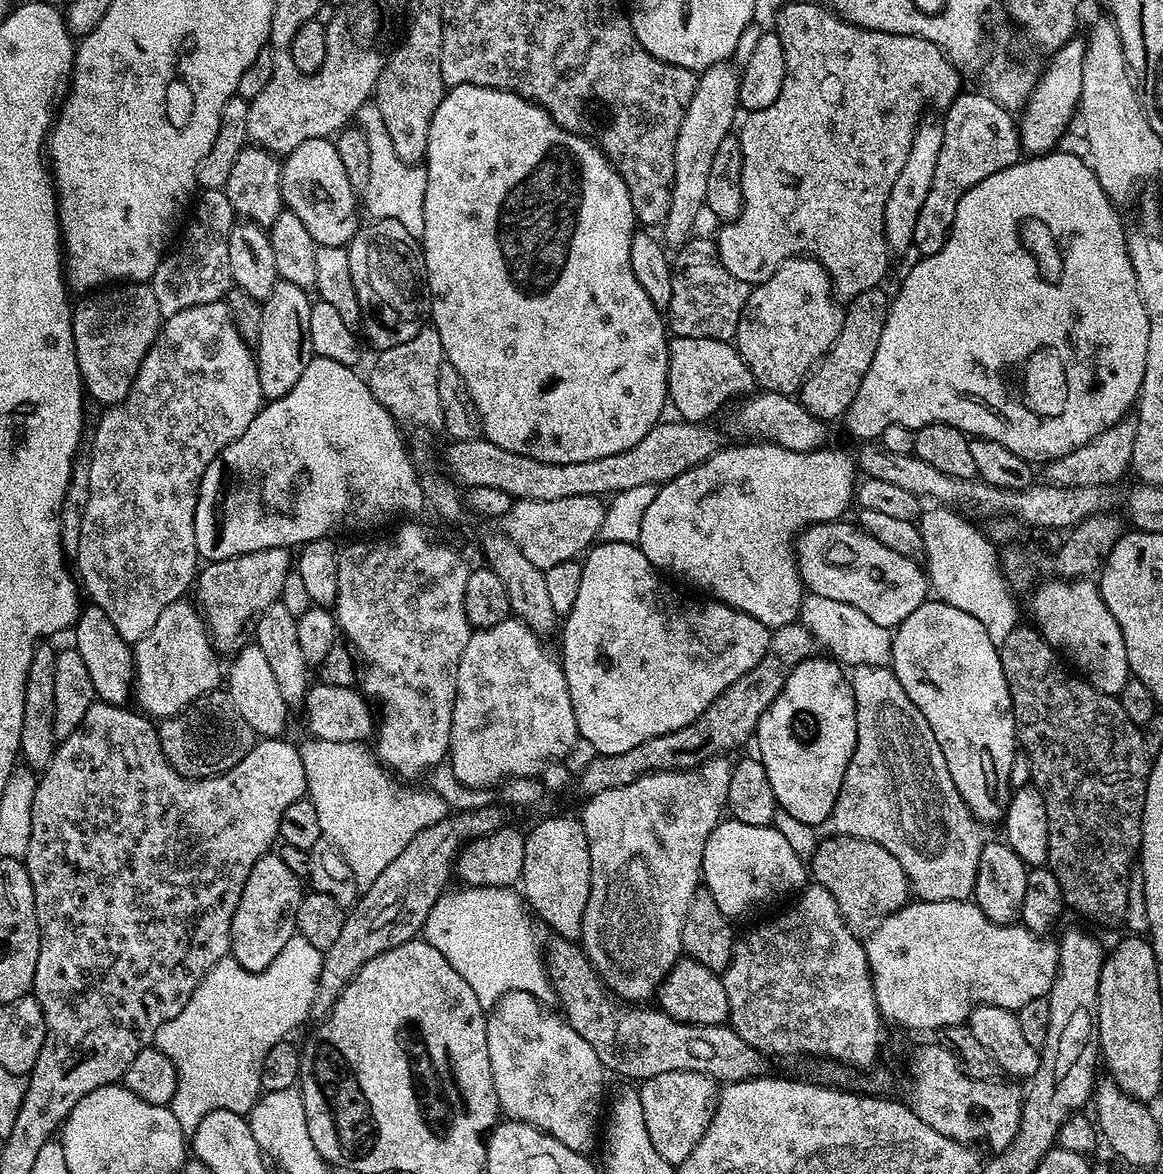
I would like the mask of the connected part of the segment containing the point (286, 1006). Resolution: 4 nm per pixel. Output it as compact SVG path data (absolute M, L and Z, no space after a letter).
M298 934L290 938L290 942L286 942L286 946L282 950L282 954L278 954L278 958L274 958L274 962L270 962L270 966L261 972L251 972L246 970L231 954L220 959L213 968L208 971L202 978L202 982L190 994L190 1002L186 1002L186 1006L182 1006L182 1014L174 1014L174 1018L170 1018L169 1022L163 1023L155 1032L153 1040L154 1046L160 1052L166 1054L170 1058L170 1062L174 1062L176 1073L178 1074L178 1086L174 1090L174 1098L170 1105L174 1118L178 1118L178 1126L182 1126L185 1134L191 1134L198 1130L198 1124L202 1122L202 1118L206 1118L208 1114L214 1114L214 1110L230 1110L241 1114L248 1114L255 1106L256 1101L262 1095L260 1083L262 1082L262 1062L266 1062L266 1054L270 1054L272 1047L278 1042L289 1039L293 1034L292 1031L299 1026L305 1019L309 1019L312 1003L314 1002L314 994L316 993L316 983L322 974L322 962L324 961L324 952L321 949L310 946L310 942L306 942L306 938L302 938Z

